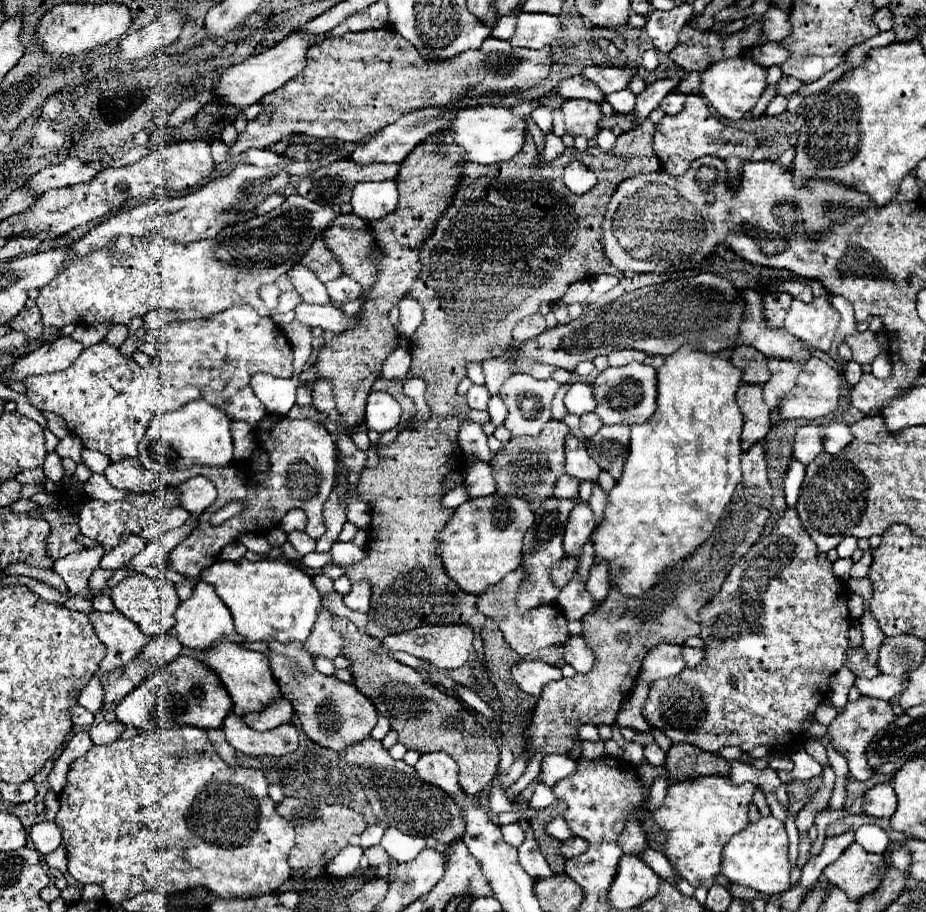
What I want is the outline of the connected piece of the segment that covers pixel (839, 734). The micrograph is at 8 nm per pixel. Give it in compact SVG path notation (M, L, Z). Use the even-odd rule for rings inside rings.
M859 696L855 702L847 702L847 706L827 726L827 736L831 740L831 746L835 750L843 750L841 754L847 758L849 772L855 780L867 780L873 776L873 770L867 764L867 748L869 748L871 740L877 736L877 732L889 728L889 724L893 724L893 720L895 720L895 712L889 702L879 700L879 698Z

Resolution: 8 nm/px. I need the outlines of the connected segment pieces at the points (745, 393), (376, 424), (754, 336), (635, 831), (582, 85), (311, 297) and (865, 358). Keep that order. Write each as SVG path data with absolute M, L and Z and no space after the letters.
M743 384L737 390L737 404L743 412L743 434L741 434L741 448L749 450L753 444L761 442L769 428L771 428L771 410L763 402L761 384Z
M371 392L367 398L365 408L365 424L371 430L387 432L395 428L401 420L401 406L399 402L387 392Z
M743 290L745 300L745 318L741 322L741 342L757 348L765 356L779 360L795 360L805 364L811 358L811 352L803 346L801 340L785 332L785 328L769 328L769 322L763 314L763 296L757 290Z
M631 818L629 824L623 828L621 836L619 836L619 846L623 852L633 854L633 852L641 852L647 848L647 838L641 826L641 820Z
M571 76L571 78L561 80L557 86L557 94L561 98L585 98L585 100L593 100L593 102L601 102L605 98L601 94L601 90L583 76Z
M295 264L291 268L291 272L289 272L289 278L291 278L295 290L303 296L305 302L313 302L313 304L333 304L333 300L329 298L325 286L305 266Z
M853 332L849 336L849 342L851 346L851 352L853 352L853 360L859 362L859 364L871 364L875 360L875 356L883 350L877 340L875 340L875 334L873 332Z

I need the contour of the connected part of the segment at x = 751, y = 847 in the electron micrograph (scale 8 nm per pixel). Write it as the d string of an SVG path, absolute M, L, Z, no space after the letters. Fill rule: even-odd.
M772 815L761 816L757 822L747 824L737 836L733 836L723 848L721 874L729 878L729 882L737 882L749 886L761 894L777 894L789 890L789 838L785 825Z

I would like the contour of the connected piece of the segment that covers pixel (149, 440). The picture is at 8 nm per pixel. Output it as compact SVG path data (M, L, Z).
M193 400L179 408L177 412L165 412L151 418L143 440L139 442L139 460L147 470L153 472L175 472L191 468L193 464L201 466L229 466L233 462L233 434L231 420L219 408L207 404L205 400Z

